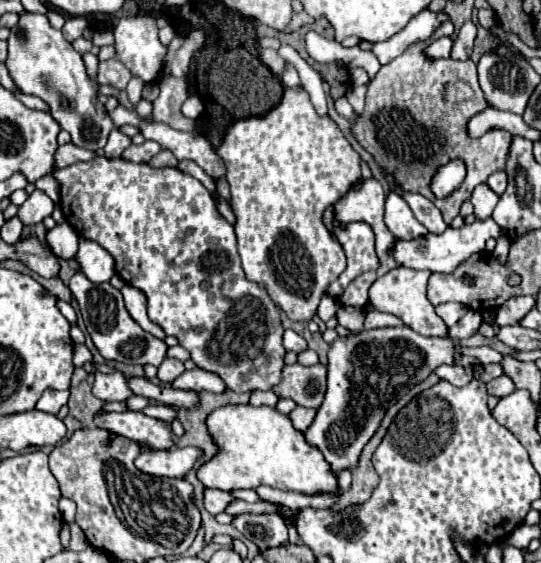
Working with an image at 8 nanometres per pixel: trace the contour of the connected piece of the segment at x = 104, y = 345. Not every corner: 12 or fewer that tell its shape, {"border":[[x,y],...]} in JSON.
{"border":[[84,274],[68,284],[104,360],[160,366],[168,346]]}

